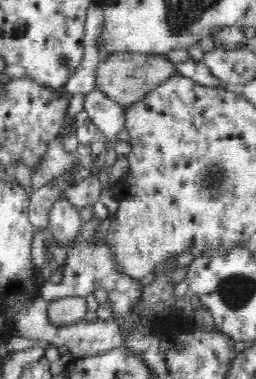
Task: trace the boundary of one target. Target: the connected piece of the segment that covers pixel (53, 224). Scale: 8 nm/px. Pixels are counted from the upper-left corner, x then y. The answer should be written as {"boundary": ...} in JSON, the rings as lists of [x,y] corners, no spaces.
{"boundary":[[[65,196],[61,200],[57,200],[49,210],[47,227],[59,247],[69,249],[72,245],[74,236],[82,223],[81,213],[82,211],[75,208],[75,205]]]}

